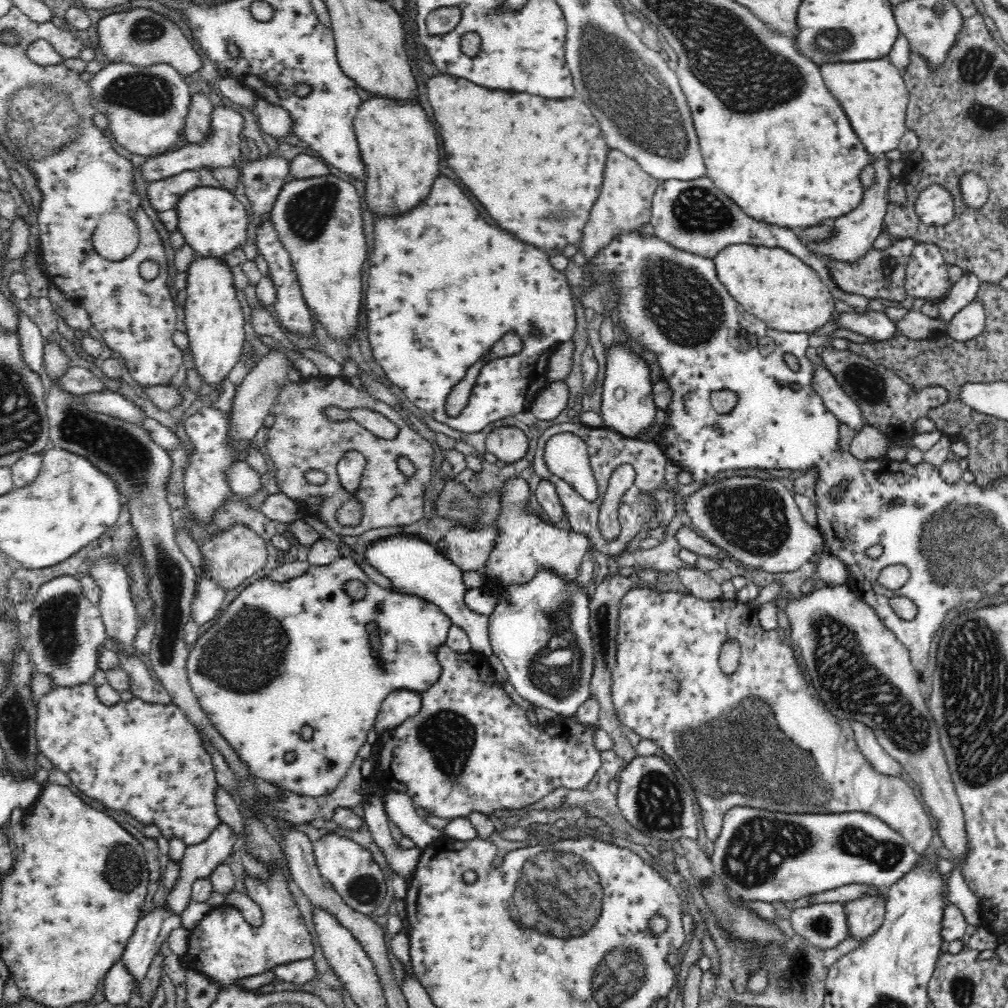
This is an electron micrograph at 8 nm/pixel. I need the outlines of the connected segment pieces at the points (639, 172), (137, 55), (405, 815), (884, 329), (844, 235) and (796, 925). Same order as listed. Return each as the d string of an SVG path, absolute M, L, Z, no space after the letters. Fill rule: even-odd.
M610 148L598 198L593 202L581 241L577 244L582 254L589 259L616 233L626 233L632 229L648 229L653 196L660 183L661 181L646 173L632 158L618 149Z
M132 8L124 12L114 12L98 22L98 46L110 62L128 61L140 66L148 66L158 61L166 61L178 69L182 77L196 76L202 66L200 54L194 50L184 32L166 14L158 14L150 8Z
M388 786L388 796L384 799L388 818L402 829L404 836L414 841L420 851L434 843L438 837L444 836L443 830L428 825L425 819L416 813L411 798L405 792L392 791Z
M866 310L860 312L844 312L834 317L840 329L850 330L876 341L885 341L897 332L895 322L886 313Z
M885 157L879 158L879 162L874 165L876 182L870 188L865 189L862 204L850 214L840 216L838 220L833 221L833 229L828 236L814 239L811 244L808 244L809 251L812 254L822 258L824 261L835 260L844 264L856 264L873 249L872 243L880 234L881 226L883 225L888 200L888 184L893 178L887 171L890 163Z
M843 903L814 904L794 910L792 929L818 950L830 950L850 938L849 915Z

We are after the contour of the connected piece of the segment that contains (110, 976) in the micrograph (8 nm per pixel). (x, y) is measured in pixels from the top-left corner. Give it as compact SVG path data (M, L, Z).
M116 961L105 974L104 996L114 1005L122 1005L132 996L138 981L124 961Z

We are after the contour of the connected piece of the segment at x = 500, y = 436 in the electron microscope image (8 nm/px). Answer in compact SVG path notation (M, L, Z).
M506 426L494 428L486 437L486 451L504 462L522 460L530 448L528 436L520 428Z

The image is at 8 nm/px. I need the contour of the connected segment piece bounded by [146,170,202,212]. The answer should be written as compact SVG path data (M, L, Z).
M196 170L185 171L148 183L146 194L151 206L157 212L161 212L175 209L182 196L188 194L190 190L198 188L200 184L202 184L200 174Z

